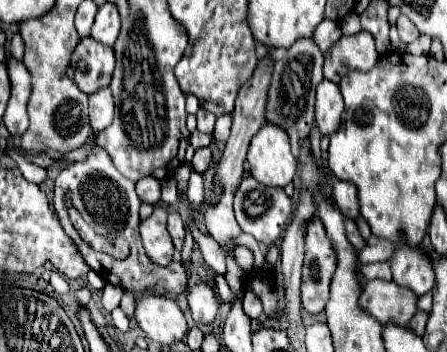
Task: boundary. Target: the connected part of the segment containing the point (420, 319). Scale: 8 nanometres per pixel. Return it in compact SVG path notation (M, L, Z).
M418 310L416 314L414 314L414 318L408 322L408 326L410 328L414 328L414 332L424 332L424 328L426 328L426 322L428 322L428 312L424 312L424 310Z

